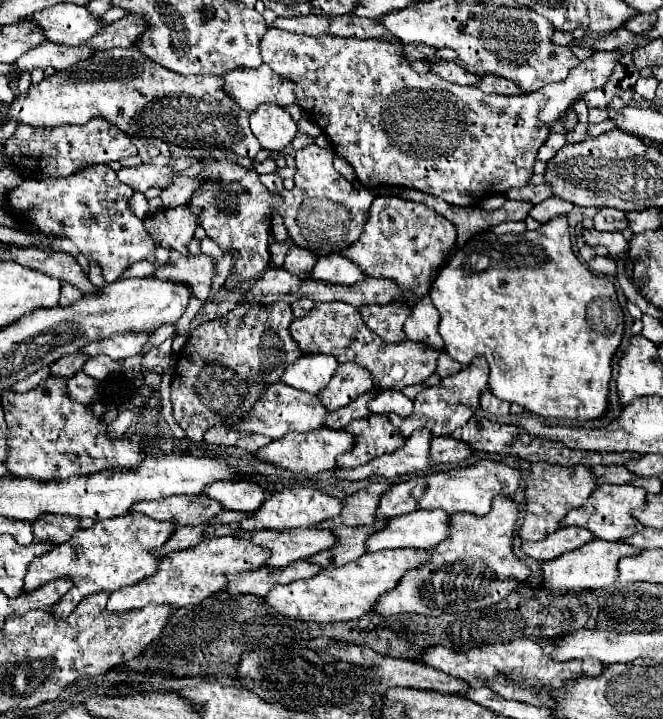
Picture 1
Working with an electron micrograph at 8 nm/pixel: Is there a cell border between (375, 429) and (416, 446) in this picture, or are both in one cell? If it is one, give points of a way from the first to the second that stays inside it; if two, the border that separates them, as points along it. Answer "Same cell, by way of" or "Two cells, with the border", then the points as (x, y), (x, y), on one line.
Two cells, with the border (341, 469), (363, 466), (370, 462), (370, 460), (378, 458), (378, 456), (397, 452), (400, 448), (403, 448), (403, 445), (406, 445), (407, 439)

